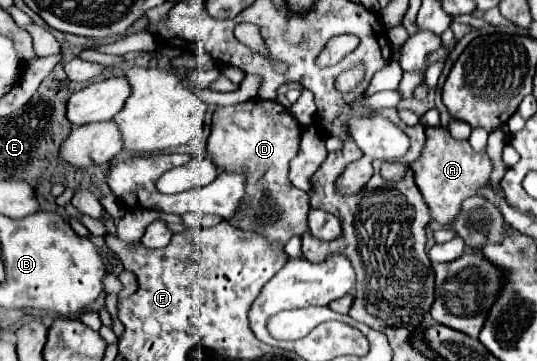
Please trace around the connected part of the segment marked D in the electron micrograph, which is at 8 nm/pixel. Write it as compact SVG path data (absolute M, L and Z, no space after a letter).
M248 100L238 106L216 108L208 138L208 156L220 170L242 172L248 178L246 200L230 224L260 232L282 244L308 230L306 214L310 210L310 196L294 188L288 180L290 160L298 154L298 144L300 124L292 118L288 108L278 102Z

